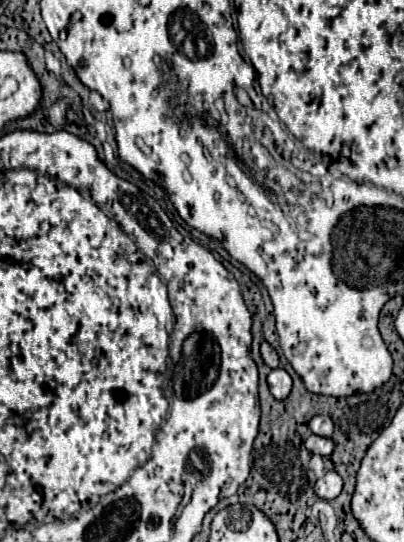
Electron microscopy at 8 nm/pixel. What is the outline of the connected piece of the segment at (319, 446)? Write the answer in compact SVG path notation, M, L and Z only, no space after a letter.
M308 435L304 445L310 453L316 453L316 455L330 455L330 451L334 451L334 441L318 437L318 435Z

